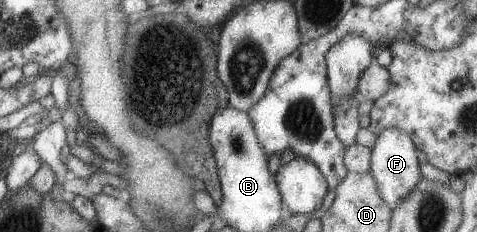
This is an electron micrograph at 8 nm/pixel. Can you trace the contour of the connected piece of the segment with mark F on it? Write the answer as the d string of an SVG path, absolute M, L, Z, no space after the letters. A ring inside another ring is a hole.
M387 127L376 134L376 142L369 153L369 174L376 184L376 191L383 202L395 207L419 180L418 163L422 157L412 140L399 129Z

